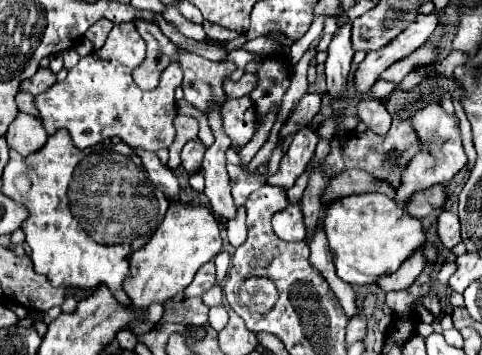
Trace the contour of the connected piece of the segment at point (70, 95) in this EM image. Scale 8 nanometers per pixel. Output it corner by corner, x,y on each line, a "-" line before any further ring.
133,23
115,25
101,49
83,57
63,81
57,81
41,93
41,97
35,97
35,107
43,119
45,131
53,135
57,129
67,129
79,149
97,145
107,137
121,137
127,145
151,153
169,149
175,139
175,89
183,81
183,71
179,63
171,63
161,73
155,89
141,91
133,81
133,69
145,61
145,49
147,45

